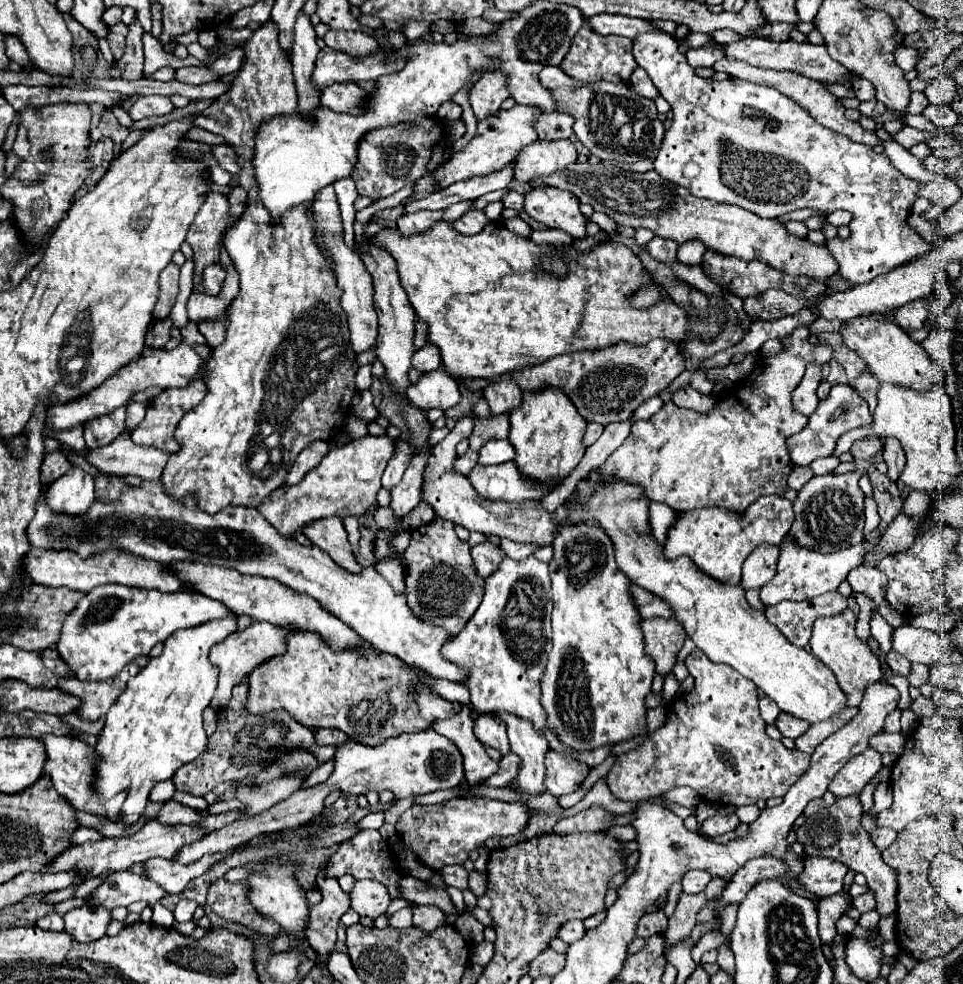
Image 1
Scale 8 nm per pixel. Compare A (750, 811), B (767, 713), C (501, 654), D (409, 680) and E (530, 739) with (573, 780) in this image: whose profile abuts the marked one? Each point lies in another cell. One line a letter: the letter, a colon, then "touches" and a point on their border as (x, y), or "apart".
A: apart
B: apart
C: touches (558, 752)
D: apart
E: touches (545, 771)

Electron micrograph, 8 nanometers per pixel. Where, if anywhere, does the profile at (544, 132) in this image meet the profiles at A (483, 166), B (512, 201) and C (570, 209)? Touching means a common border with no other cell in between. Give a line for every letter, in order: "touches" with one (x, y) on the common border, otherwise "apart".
A: touches (533, 126)
B: apart
C: apart

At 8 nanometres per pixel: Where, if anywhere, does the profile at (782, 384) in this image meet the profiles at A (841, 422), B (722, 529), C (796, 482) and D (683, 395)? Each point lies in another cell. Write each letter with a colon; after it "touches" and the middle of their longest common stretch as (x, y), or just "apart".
A: touches (789, 438)
B: touches (730, 509)
C: touches (788, 476)
D: touches (695, 410)

